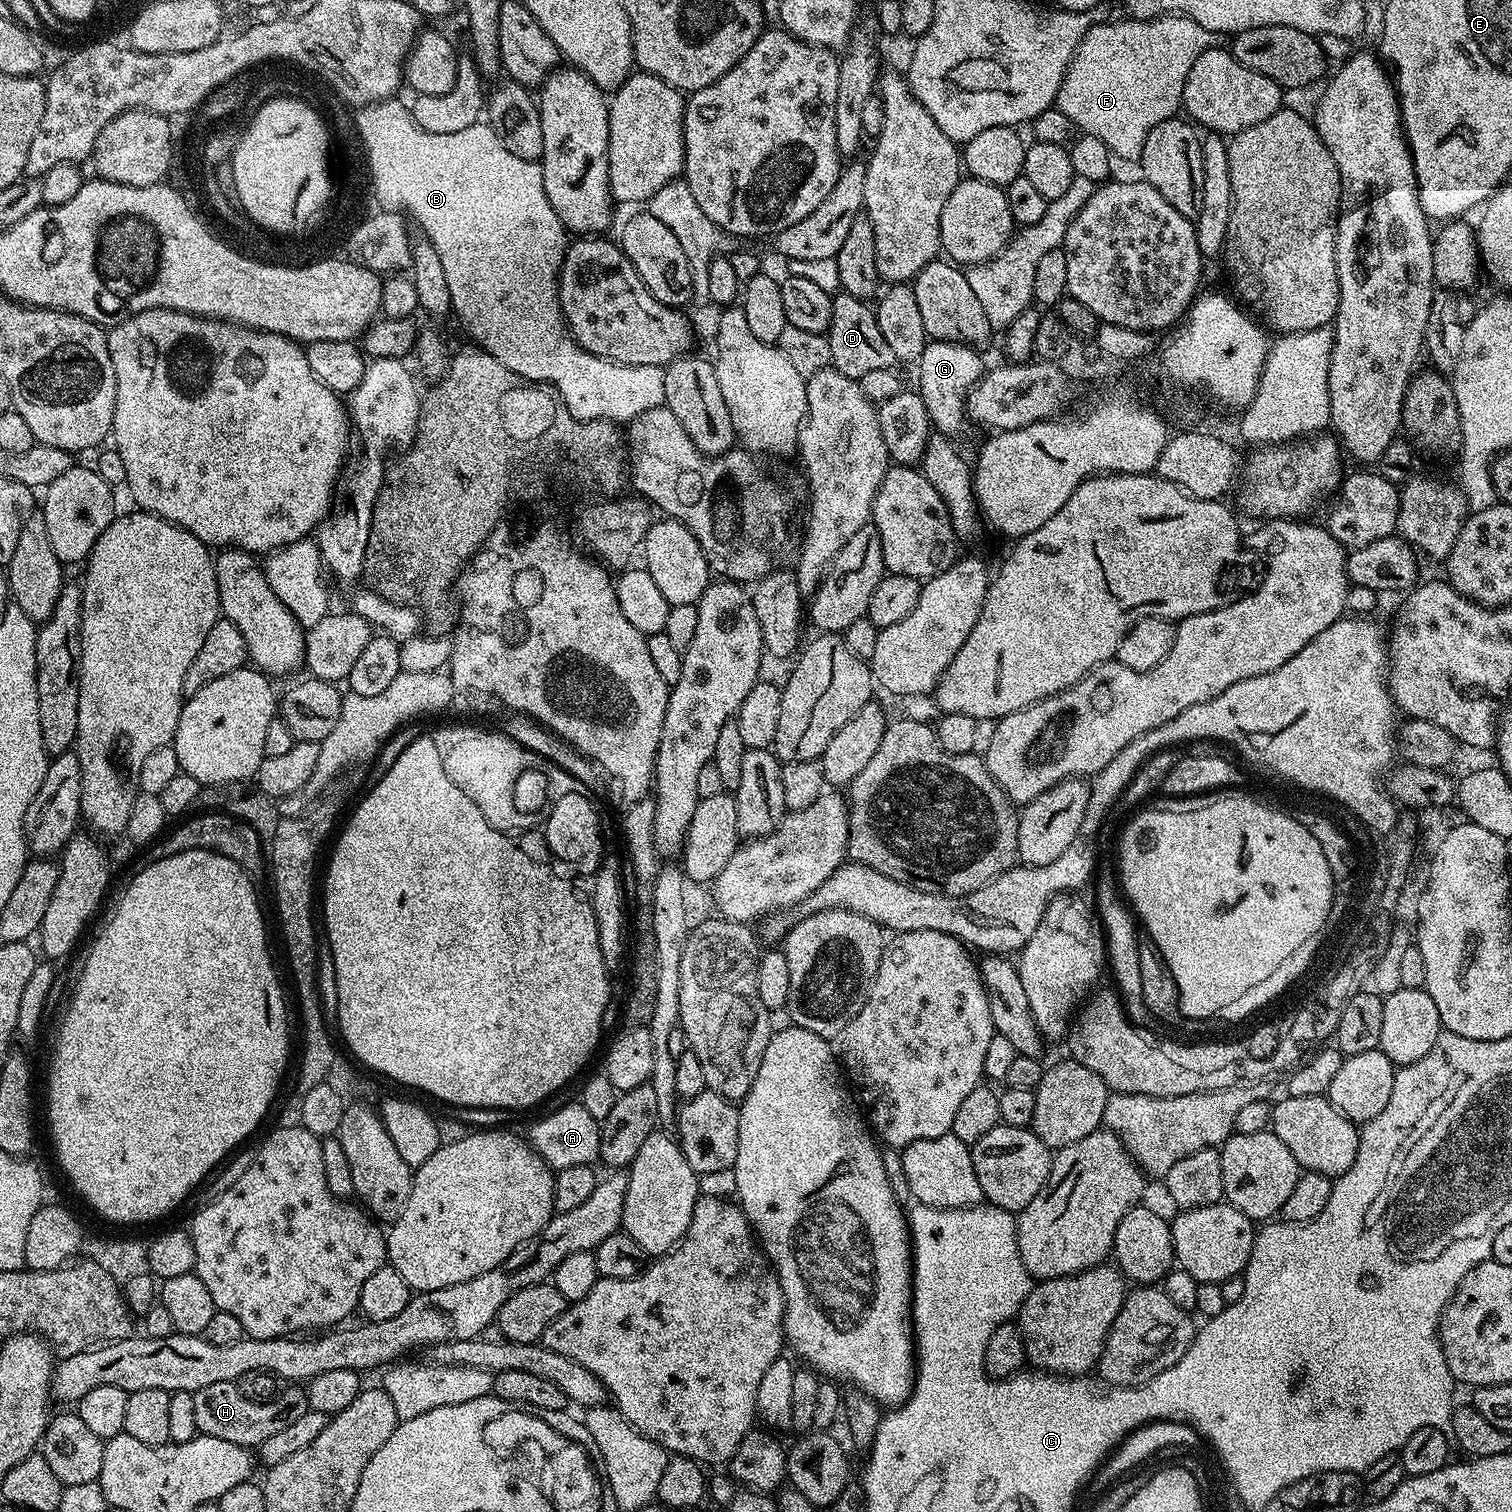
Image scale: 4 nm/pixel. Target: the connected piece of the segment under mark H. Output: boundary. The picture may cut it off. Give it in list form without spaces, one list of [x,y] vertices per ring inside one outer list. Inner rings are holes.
[[[213,1382],[192,1393],[194,1398],[194,1426],[197,1433],[210,1438],[222,1438],[226,1442],[241,1444],[252,1450],[266,1438],[274,1438],[278,1430],[286,1430],[290,1422],[297,1420],[306,1410],[306,1392],[300,1386],[288,1386],[275,1400],[251,1400],[242,1394],[239,1383]]]

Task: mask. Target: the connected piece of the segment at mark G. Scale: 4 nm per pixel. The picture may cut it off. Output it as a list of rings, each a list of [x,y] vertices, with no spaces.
[[[932,340],[925,344],[920,355],[920,385],[918,391],[928,411],[931,427],[937,433],[955,437],[955,432],[966,424],[964,401],[966,390],[973,388],[986,371],[986,363],[977,349],[970,344],[958,344],[955,340]]]

